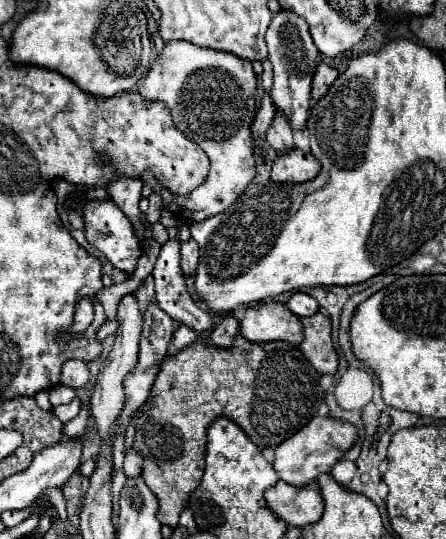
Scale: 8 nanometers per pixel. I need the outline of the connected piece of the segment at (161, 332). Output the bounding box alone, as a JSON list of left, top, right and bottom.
[117,304,175,426]

